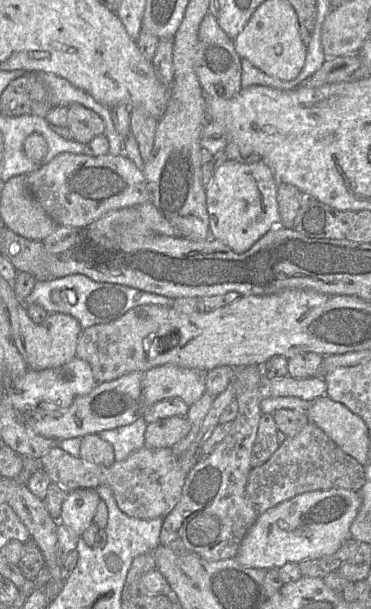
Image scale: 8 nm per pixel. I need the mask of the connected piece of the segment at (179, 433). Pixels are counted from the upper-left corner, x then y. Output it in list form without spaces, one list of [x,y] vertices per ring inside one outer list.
[[[172,416],[148,423],[145,430],[145,447],[149,449],[171,448],[190,431],[186,416]]]

